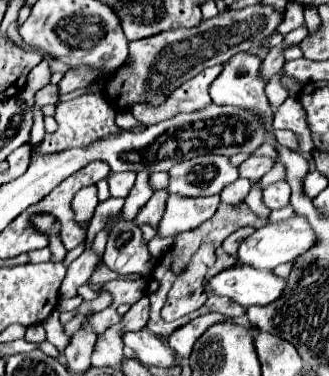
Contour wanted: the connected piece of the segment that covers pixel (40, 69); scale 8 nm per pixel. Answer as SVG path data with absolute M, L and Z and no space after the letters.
M43 59L37 67L31 69L31 75L27 76L27 83L23 91L19 94L19 98L30 106L35 104L35 93L45 87L51 79L51 69L49 69L49 61Z

